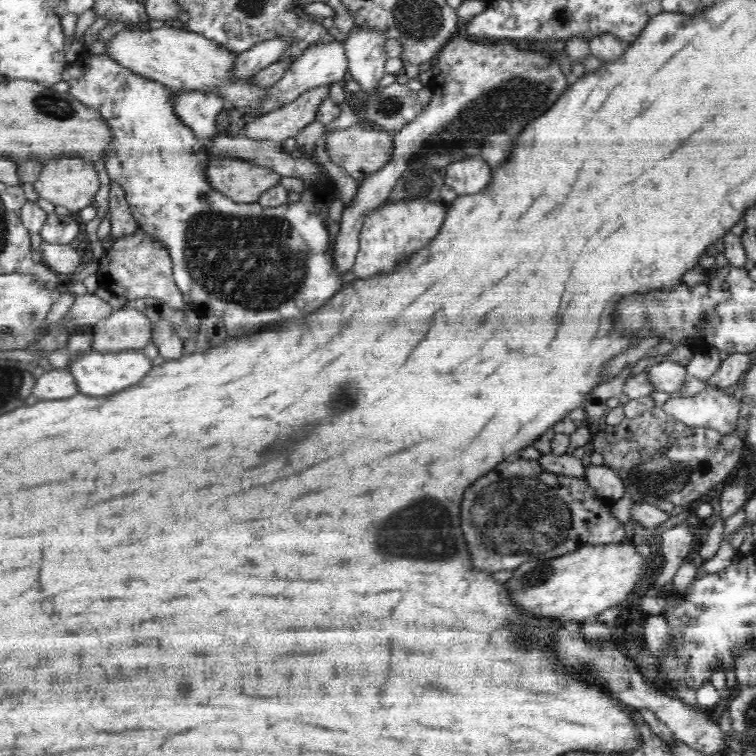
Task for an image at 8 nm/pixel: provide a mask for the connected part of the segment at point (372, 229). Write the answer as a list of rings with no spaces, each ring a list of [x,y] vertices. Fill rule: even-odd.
[[[440,200],[387,201],[365,218],[359,235],[359,251],[352,268],[357,279],[370,279],[371,276],[391,274],[400,265],[407,263],[412,254],[424,248],[430,240],[439,235],[447,213],[447,205]]]

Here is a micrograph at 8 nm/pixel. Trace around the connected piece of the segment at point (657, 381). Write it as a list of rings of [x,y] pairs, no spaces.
[[[657,359],[655,365],[646,368],[646,373],[658,392],[680,392],[689,379],[686,366],[664,359]]]

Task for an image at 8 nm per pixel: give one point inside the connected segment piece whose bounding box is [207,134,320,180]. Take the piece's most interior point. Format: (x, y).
(268, 154)

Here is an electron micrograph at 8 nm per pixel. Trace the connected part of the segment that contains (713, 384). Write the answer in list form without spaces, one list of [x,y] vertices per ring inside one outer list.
[[[741,352],[729,354],[720,364],[720,368],[705,381],[706,389],[722,391],[724,388],[734,386],[740,382],[739,378],[742,378],[753,364],[749,355],[749,353]]]

